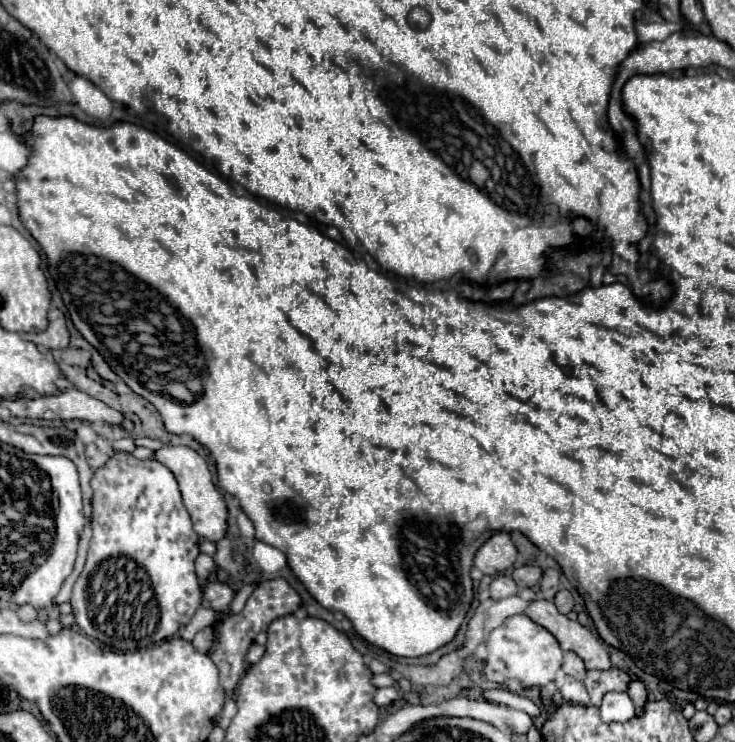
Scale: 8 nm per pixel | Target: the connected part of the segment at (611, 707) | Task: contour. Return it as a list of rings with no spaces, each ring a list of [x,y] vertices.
[[[610,692],[604,696],[600,714],[604,722],[628,722],[636,712],[626,692]]]

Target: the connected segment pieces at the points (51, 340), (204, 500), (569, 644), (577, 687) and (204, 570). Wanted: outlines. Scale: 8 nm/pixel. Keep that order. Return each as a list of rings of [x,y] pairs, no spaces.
[[[52,308],[48,318],[50,318],[50,324],[48,324],[48,328],[44,332],[40,332],[40,334],[22,334],[22,338],[30,340],[34,344],[42,344],[42,346],[46,346],[50,350],[66,348],[68,340],[70,340],[70,334],[68,334],[64,312],[60,308]]]
[[[162,446],[160,450],[154,452],[154,460],[162,462],[176,476],[176,480],[180,484],[182,498],[184,498],[184,506],[186,506],[188,514],[192,516],[196,534],[204,536],[204,538],[208,538],[212,542],[218,542],[226,532],[228,512],[226,512],[226,504],[222,500],[220,490],[212,482],[208,462],[190,446]]]
[[[534,600],[528,610],[524,612],[530,616],[536,624],[544,626],[550,634],[556,636],[562,650],[576,652],[588,670],[610,670],[610,654],[604,648],[604,642],[594,636],[586,626],[582,626],[576,620],[570,620],[568,616],[560,614],[554,602],[550,600]]]
[[[564,676],[560,682],[558,682],[558,690],[562,694],[562,698],[570,704],[582,704],[582,706],[588,706],[590,704],[590,696],[584,688],[584,684],[576,678],[570,678],[570,676]]]
[[[200,554],[200,556],[196,558],[196,576],[198,576],[200,580],[208,580],[214,570],[216,570],[216,564],[214,564],[212,556]]]

